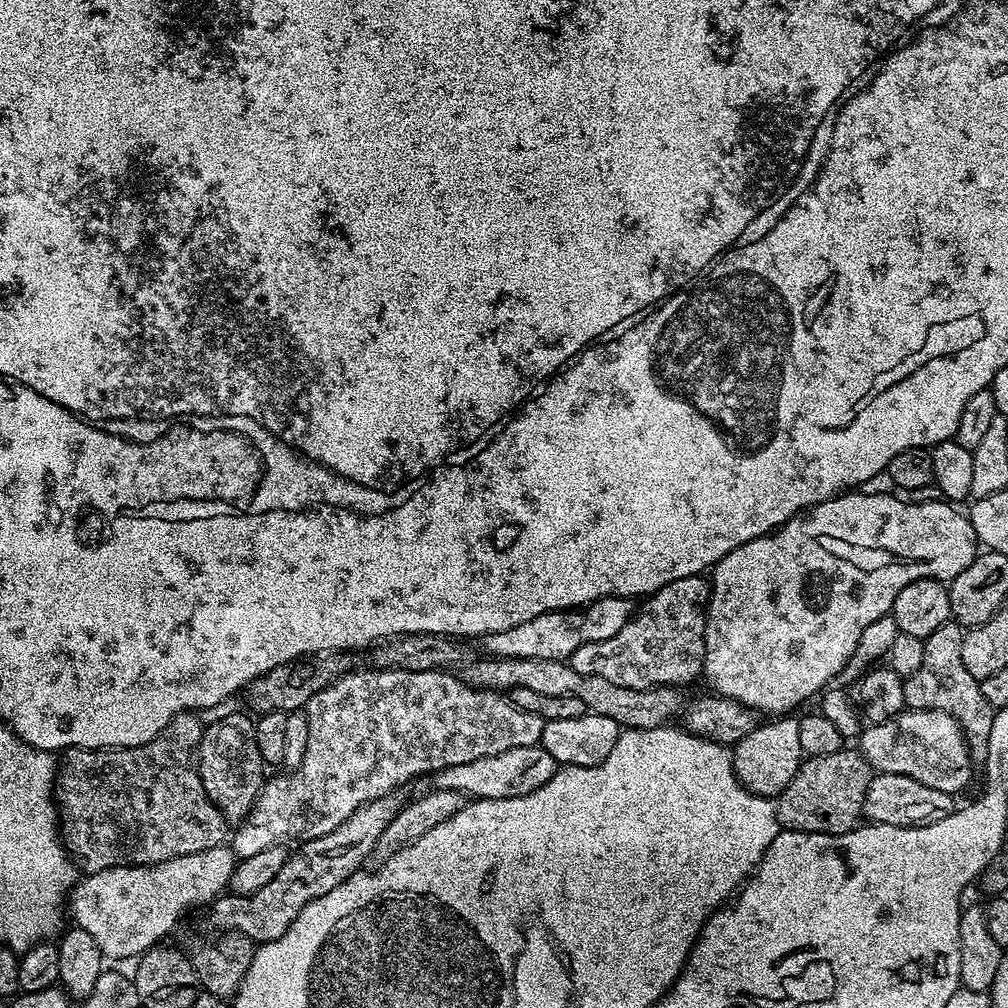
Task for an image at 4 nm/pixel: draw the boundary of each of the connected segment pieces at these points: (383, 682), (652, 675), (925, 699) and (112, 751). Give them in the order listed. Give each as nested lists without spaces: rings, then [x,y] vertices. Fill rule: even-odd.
[[[397,668],[360,671],[346,673],[310,698],[306,706],[310,726],[306,758],[291,774],[284,774],[288,776],[265,779],[248,817],[235,825],[230,847],[240,860],[262,854],[262,850],[273,848],[275,844],[284,844],[287,836],[295,842],[322,838],[322,834],[338,830],[354,810],[387,792],[397,791],[399,784],[414,776],[462,766],[462,762],[502,754],[502,750],[514,750],[514,746],[534,746],[542,738],[545,720],[538,718],[538,714],[518,710],[507,695],[471,688],[457,675],[452,676],[451,671],[407,672]]]
[[[703,575],[678,578],[678,582],[670,582],[662,586],[641,603],[644,604],[641,608],[639,605],[633,611],[630,622],[626,622],[626,626],[622,626],[622,630],[618,630],[614,638],[583,644],[578,650],[574,650],[574,654],[570,657],[572,669],[583,676],[606,678],[606,682],[618,682],[618,686],[626,686],[634,690],[662,686],[680,688],[691,680],[701,679],[706,654],[704,627],[708,621],[706,613],[709,587],[709,581]]]
[[[949,622],[938,626],[934,634],[924,637],[926,654],[922,657],[921,668],[905,679],[904,703],[912,710],[937,708],[939,712],[949,712],[956,717],[968,740],[973,761],[982,762],[988,753],[994,709],[982,695],[980,681],[974,678],[974,674],[970,674],[970,670],[966,670],[966,665],[962,662],[964,634],[965,629],[961,625]]]
[[[143,745],[137,748],[140,752],[135,748],[66,748],[59,757],[54,785],[58,831],[67,855],[85,873],[127,864],[161,864],[170,858],[221,847],[229,835],[228,821],[218,806],[208,800],[202,784],[196,784],[196,776],[188,772],[188,756],[184,752],[176,760],[176,768],[168,768],[161,749],[148,752]],[[136,764],[140,764],[140,808],[136,808]]]

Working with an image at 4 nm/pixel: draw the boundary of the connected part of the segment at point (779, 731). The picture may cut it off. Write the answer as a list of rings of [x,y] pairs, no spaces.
[[[780,716],[769,720],[772,721],[759,723],[755,730],[733,745],[732,765],[735,776],[748,792],[756,796],[776,798],[794,778],[804,761],[804,755],[799,741],[798,718]]]

